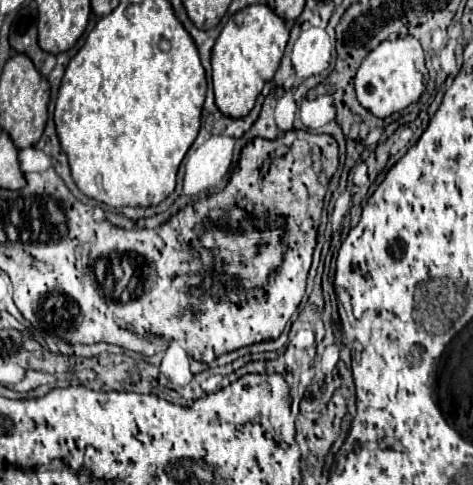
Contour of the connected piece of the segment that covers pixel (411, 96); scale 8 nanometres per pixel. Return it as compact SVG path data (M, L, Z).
M413 36L385 40L365 56L365 60L361 62L361 66L357 70L357 76L355 76L357 100L373 116L387 118L387 116L407 108L409 104L417 102L425 90L427 78L429 78L429 74L425 68L423 48Z

